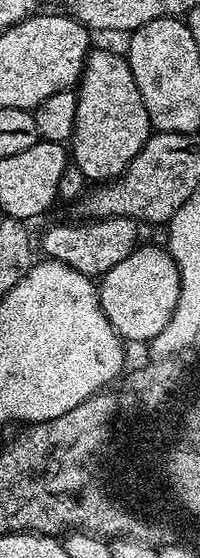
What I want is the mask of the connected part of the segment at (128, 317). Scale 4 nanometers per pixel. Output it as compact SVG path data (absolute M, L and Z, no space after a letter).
M145 245L134 249L123 263L115 263L100 278L101 306L109 322L126 342L152 342L167 327L181 299L181 271L168 248Z

